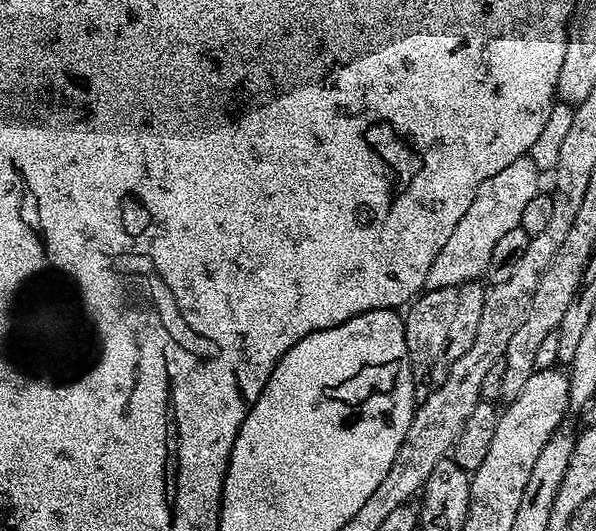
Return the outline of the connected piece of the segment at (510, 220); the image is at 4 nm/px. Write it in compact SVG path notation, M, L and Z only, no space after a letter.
M531 155L514 158L510 166L498 170L494 178L486 178L478 186L478 194L474 194L474 202L470 202L470 210L462 214L462 222L454 226L454 234L446 241L446 246L438 250L438 258L434 258L434 266L430 266L430 274L426 274L424 288L441 288L442 286L458 286L471 280L479 281L487 273L490 266L490 254L494 254L494 246L508 231L520 227L522 210L541 191L542 173L534 166Z

